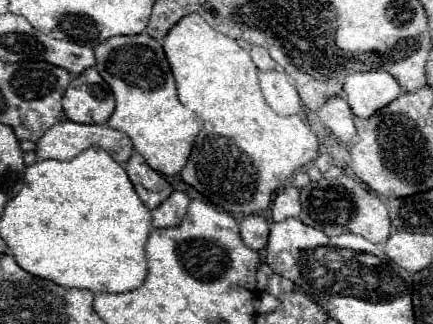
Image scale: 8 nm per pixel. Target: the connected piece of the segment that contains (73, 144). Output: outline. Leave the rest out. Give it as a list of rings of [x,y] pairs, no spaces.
[[[60,120],[56,122],[40,140],[36,146],[38,158],[56,158],[56,160],[72,160],[80,150],[86,150],[90,146],[104,148],[118,164],[124,164],[134,154],[134,144],[128,134],[122,130],[114,130],[108,124],[80,124],[72,120]]]

